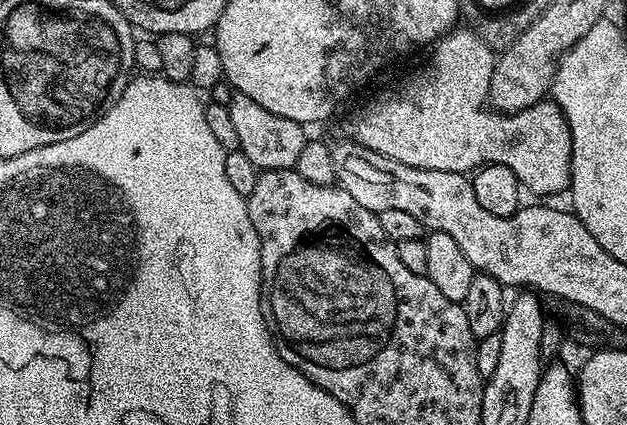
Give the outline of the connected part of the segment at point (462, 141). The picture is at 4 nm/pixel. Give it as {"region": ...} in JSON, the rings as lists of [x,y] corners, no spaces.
{"region":[[[455,27],[453,30],[441,36],[433,45],[434,57],[427,62],[423,68],[415,70],[411,76],[406,76],[391,92],[386,92],[383,96],[378,96],[375,100],[370,100],[354,117],[350,120],[346,132],[351,141],[360,146],[364,146],[368,150],[372,150],[376,154],[384,154],[384,158],[396,158],[396,162],[404,162],[404,166],[416,166],[420,170],[448,170],[449,172],[460,172],[463,174],[473,173],[482,167],[483,164],[499,164],[500,166],[508,166],[508,170],[512,170],[512,174],[516,174],[518,183],[522,185],[527,193],[535,192],[535,197],[550,198],[546,196],[554,196],[557,192],[565,193],[570,186],[570,133],[563,120],[561,112],[553,103],[543,102],[534,104],[531,108],[525,108],[522,112],[511,112],[503,114],[497,110],[489,110],[490,112],[481,112],[478,109],[478,92],[482,94],[489,93],[490,83],[492,82],[492,70],[494,69],[494,61],[496,54],[479,38],[477,32],[469,27]]]}

